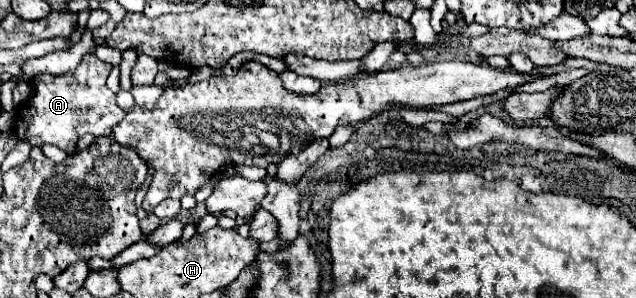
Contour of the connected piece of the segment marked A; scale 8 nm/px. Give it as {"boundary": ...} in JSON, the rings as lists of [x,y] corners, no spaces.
{"boundary":[[[94,53],[84,55],[78,69],[64,75],[36,75],[36,105],[26,101],[16,117],[16,135],[20,141],[28,141],[34,147],[46,143],[60,147],[64,153],[74,155],[76,143],[86,133],[90,135],[110,135],[112,127],[124,117],[124,111],[116,103],[116,95],[106,87],[106,77],[110,75],[110,65],[100,61]]]}

